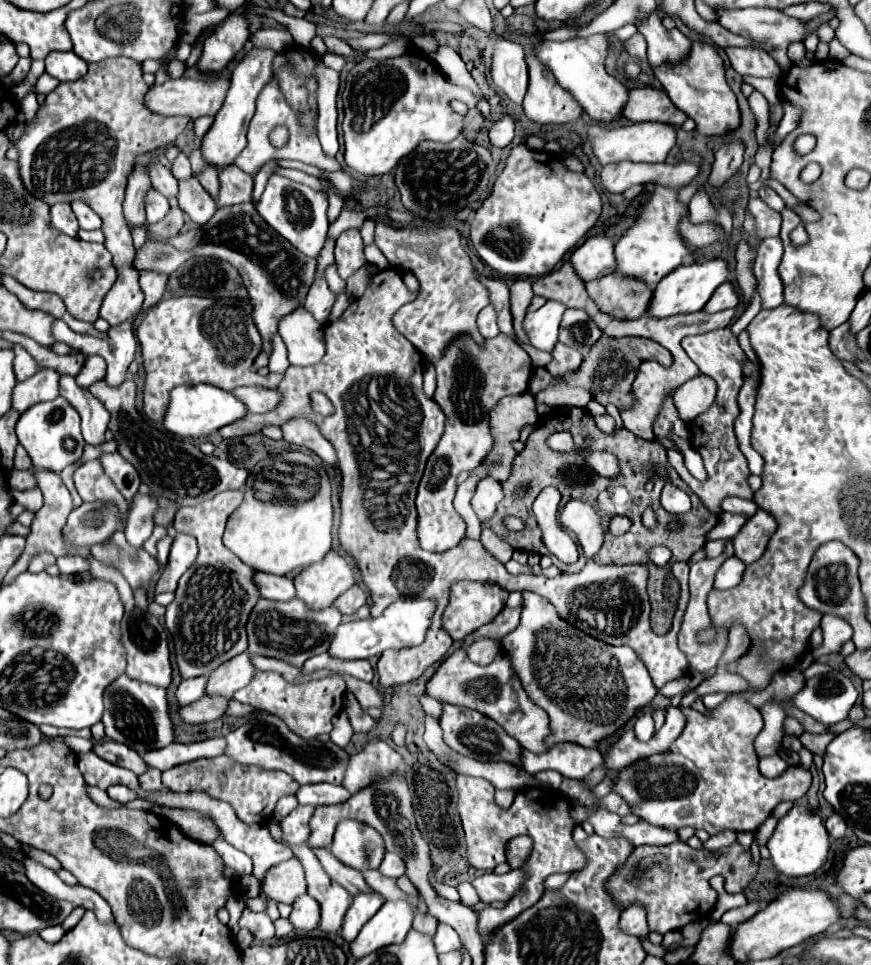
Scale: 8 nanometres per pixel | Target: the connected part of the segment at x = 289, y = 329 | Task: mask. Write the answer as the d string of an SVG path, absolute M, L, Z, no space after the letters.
M303 306L281 318L279 336L289 350L291 366L309 366L323 358L325 344L321 340L321 332L323 326Z

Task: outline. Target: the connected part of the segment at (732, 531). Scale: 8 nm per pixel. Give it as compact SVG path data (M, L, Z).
M725 512L717 524L717 528L713 528L711 532L707 532L707 540L719 540L719 538L733 538L741 526L745 524L745 516L739 516L739 514L729 514Z

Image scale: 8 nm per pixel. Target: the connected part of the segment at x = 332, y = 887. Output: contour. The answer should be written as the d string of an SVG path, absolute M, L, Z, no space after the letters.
M293 846L291 850L301 860L301 866L305 870L307 894L315 898L321 906L321 920L317 928L323 932L339 932L345 912L351 904L349 892L345 892L345 888L329 880L309 846Z

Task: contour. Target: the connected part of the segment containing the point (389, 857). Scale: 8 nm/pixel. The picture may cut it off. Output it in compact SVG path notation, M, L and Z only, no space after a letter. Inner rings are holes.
M387 852L381 866L379 866L379 872L389 878L399 878L401 874L405 874L405 864L401 864L401 858L397 854Z

